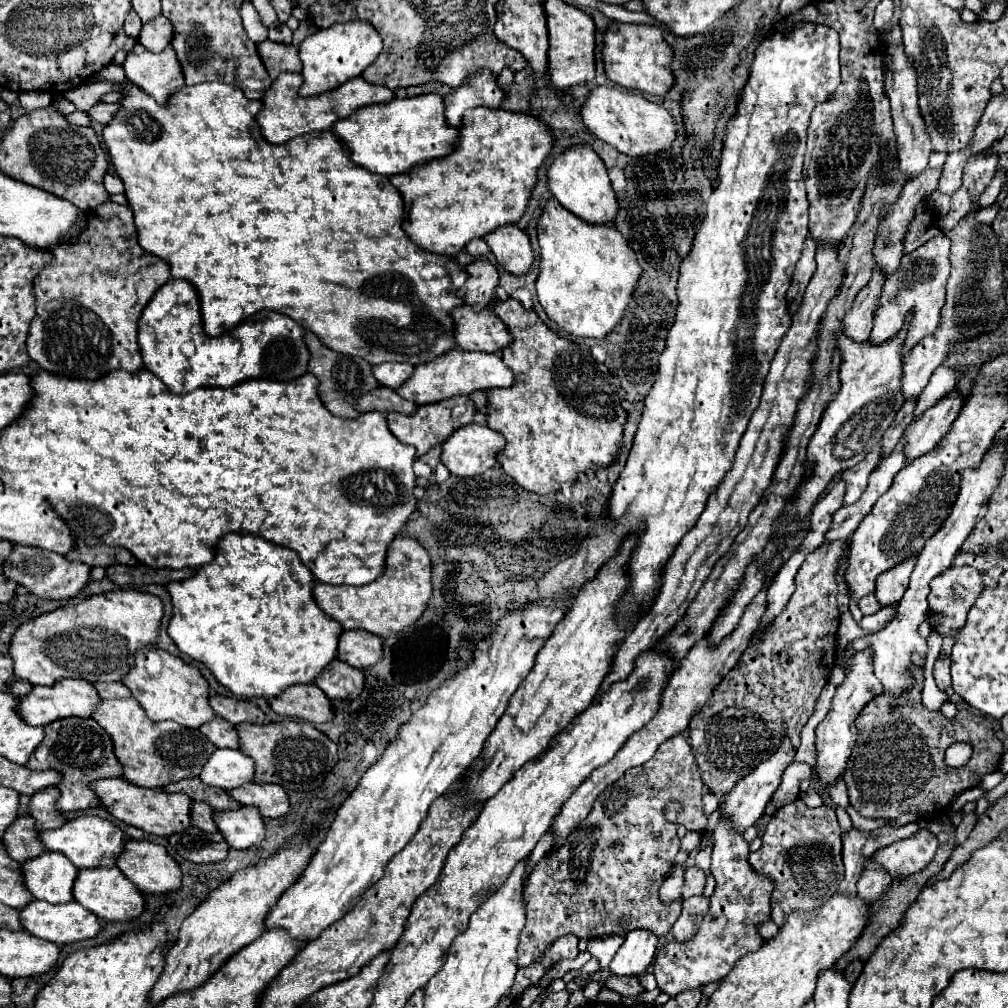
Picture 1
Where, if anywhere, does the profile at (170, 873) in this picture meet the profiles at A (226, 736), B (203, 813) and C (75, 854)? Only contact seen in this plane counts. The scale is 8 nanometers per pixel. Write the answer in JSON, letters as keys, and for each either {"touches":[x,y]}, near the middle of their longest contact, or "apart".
{"A":"apart","B":"apart","C":{"touches":[119,852]}}

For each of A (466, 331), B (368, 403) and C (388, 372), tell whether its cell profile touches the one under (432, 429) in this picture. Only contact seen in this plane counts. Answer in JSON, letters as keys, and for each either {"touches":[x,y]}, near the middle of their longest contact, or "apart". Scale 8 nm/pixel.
{"A":"apart","B":{"touches":[402,413]},"C":"apart"}

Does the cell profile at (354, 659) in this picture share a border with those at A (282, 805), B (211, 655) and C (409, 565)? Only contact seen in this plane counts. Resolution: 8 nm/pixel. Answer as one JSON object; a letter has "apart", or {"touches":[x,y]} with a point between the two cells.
{"A":"apart","B":{"touches":[337,644]},"C":{"touches":[365,631]}}

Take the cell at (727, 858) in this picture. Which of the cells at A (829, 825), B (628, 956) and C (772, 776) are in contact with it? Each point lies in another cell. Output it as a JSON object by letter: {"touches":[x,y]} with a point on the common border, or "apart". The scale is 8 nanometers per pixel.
{"A":{"touches":[764,876]},"B":{"touches":[654,957]},"C":{"touches":[733,828]}}

